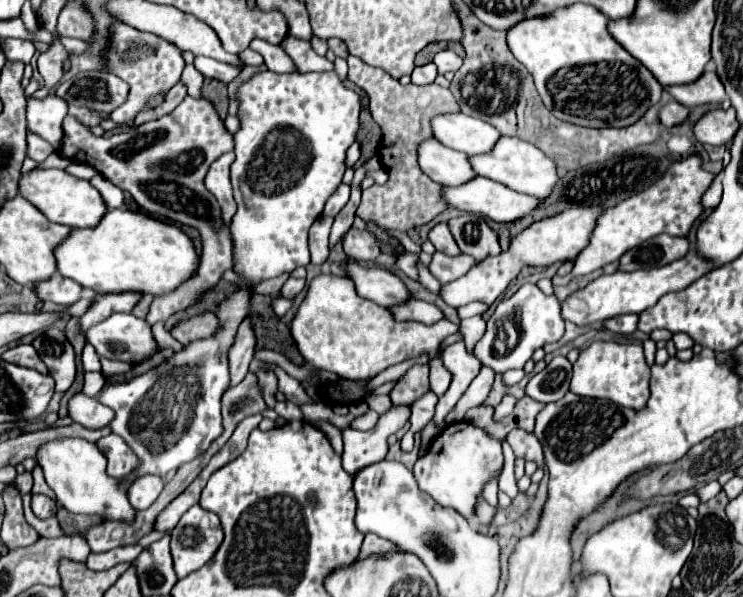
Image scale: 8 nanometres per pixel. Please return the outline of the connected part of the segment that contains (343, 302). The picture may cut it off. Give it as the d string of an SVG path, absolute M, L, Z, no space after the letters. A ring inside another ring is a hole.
M316 276L310 282L306 300L300 304L298 314L290 324L290 332L308 364L318 370L334 372L346 380L370 380L386 368L400 364L402 360L418 358L422 354L426 354L428 360L440 358L444 366L452 372L452 382L436 404L433 420L439 428L446 425L446 415L454 408L462 392L480 370L480 360L466 352L464 342L442 348L442 340L458 332L456 324L452 324L450 320L440 320L432 326L412 320L398 322L388 308L380 308L378 304L356 296L356 286L346 276Z

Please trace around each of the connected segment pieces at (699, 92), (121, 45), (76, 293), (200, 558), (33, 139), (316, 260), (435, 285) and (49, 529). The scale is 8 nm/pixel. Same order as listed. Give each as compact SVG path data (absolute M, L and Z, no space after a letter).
M704 72L700 80L684 86L672 86L668 88L668 92L674 96L676 102L688 108L696 108L704 104L722 104L726 100L724 84L720 82L716 72Z
M116 24L114 28L114 40L110 50L106 52L108 58L108 70L122 78L124 82L130 84L130 94L128 100L116 108L116 112L110 114L110 120L116 124L128 124L132 126L134 116L144 108L148 108L150 100L154 96L166 94L176 82L180 82L182 70L184 70L184 60L180 56L180 50L166 40L160 40L160 36L152 36L148 32L140 32L130 26Z
M56 274L56 276L52 276L52 280L46 280L44 284L36 284L34 288L42 300L50 300L60 306L74 304L84 290L78 282L72 282L70 278L66 278L62 274Z
M200 504L192 506L176 524L176 528L172 530L172 558L174 558L174 570L178 578L188 576L190 572L202 568L208 560L214 558L218 546L224 540L224 532L222 532L222 524L218 520L216 514L204 510Z
M28 130L28 156L30 156L32 160L36 160L36 162L42 162L42 160L46 160L50 154L52 154L52 146L50 146L48 142L44 142L40 136L36 136L36 134L32 134L32 132Z
M322 216L320 220L316 220L316 224L312 224L312 228L309 230L309 250L311 263L314 265L323 264L330 254L329 235L332 220L334 218Z
M418 262L418 274L420 274L420 282L428 288L428 290L432 290L432 292L440 292L440 282L430 274L430 270L428 270L428 266L424 266L422 262Z
M28 493L22 497L23 510L28 524L32 524L40 536L46 536L46 538L56 538L56 536L62 536L62 528L56 524L56 518L48 518L48 520L40 520L34 516L34 512L31 508L31 493Z

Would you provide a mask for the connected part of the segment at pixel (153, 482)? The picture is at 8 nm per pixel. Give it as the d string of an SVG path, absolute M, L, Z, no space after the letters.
M152 474L140 476L132 482L128 490L128 500L136 510L144 510L158 498L162 488L164 488L164 480L160 476L152 476Z

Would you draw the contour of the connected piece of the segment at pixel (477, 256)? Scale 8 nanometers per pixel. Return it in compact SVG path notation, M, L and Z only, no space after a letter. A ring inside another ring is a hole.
M464 214L464 216L452 218L448 226L460 250L472 256L476 262L482 262L486 256L500 254L498 236L494 230L490 230L490 226L482 216Z

